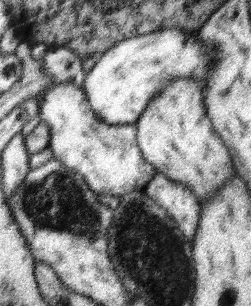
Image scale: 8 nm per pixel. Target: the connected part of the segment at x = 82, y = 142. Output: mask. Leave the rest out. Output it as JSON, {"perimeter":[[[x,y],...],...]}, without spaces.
{"perimeter":[[[72,82],[53,84],[40,97],[38,117],[51,131],[49,147],[52,150],[53,159],[63,162],[64,166],[68,166],[82,175],[84,182],[94,194],[120,197],[133,190],[144,189],[153,180],[157,169],[150,165],[150,162],[146,162],[141,153],[141,148],[137,144],[136,125],[106,123],[94,113],[85,90]]]}

